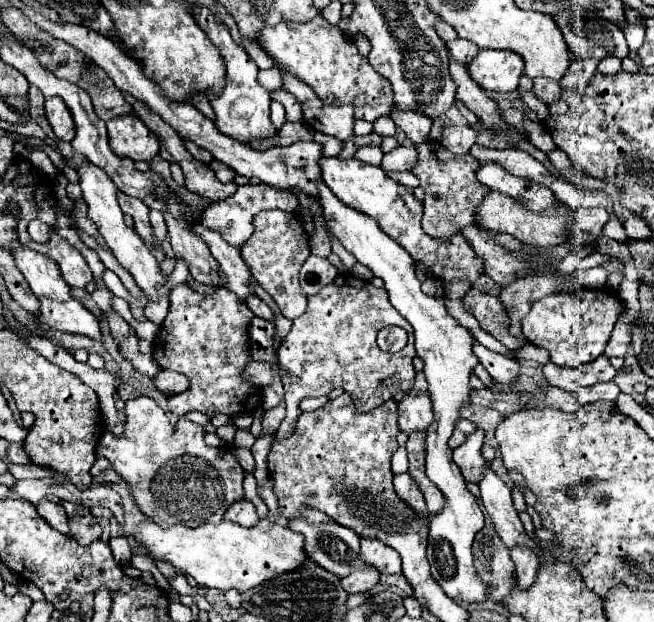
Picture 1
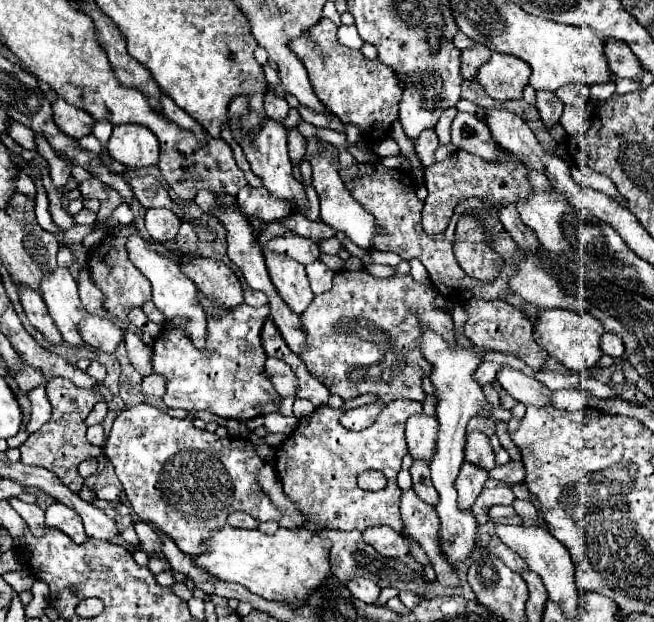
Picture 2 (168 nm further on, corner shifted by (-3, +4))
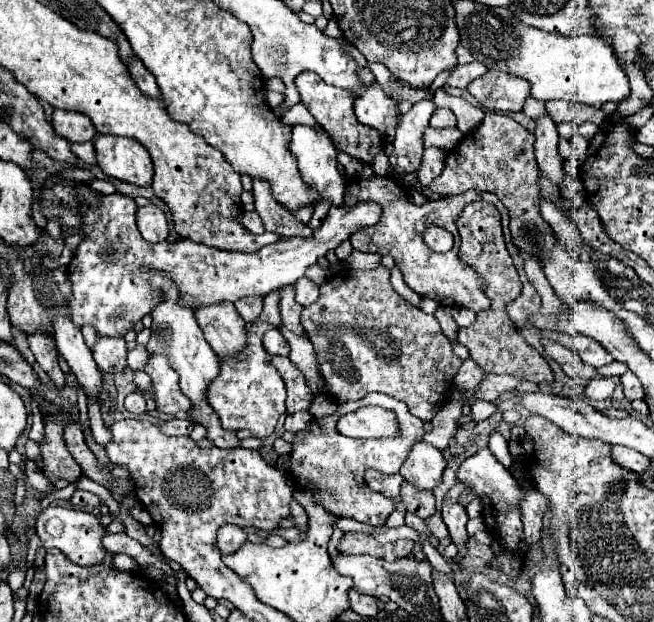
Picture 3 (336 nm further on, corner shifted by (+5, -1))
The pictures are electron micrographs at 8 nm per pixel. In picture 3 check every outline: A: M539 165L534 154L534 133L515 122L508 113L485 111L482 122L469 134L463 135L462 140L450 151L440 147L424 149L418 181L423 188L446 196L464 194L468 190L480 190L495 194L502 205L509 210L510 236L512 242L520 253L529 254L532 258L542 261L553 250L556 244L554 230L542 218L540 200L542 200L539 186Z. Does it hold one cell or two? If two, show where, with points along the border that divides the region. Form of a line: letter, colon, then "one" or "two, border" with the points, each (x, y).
A: two, border (447, 152), (442, 170), (429, 184), (429, 187)

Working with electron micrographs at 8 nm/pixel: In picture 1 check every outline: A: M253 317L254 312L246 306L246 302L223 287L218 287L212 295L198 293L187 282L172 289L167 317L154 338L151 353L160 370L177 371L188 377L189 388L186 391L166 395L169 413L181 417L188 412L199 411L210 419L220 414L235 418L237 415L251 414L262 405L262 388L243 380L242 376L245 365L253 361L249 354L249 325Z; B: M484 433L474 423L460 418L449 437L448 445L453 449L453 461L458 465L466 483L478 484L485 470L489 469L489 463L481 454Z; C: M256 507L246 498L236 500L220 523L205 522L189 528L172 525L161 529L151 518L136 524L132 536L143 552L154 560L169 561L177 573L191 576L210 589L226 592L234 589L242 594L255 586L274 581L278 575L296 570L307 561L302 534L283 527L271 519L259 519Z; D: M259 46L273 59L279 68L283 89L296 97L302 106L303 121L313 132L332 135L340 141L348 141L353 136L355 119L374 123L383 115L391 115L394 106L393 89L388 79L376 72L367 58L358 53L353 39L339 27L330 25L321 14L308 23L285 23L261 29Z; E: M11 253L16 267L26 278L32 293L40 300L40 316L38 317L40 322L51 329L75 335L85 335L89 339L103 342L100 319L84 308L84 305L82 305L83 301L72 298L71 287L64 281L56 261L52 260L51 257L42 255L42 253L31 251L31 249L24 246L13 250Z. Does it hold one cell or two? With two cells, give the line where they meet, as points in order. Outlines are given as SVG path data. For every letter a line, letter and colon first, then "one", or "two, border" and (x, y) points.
A: one
B: two, border (476, 427), (467, 436), (466, 440), (453, 450)
C: two, border (225, 519), (248, 527), (254, 525), (259, 519)
D: two, border (278, 67), (303, 80), (325, 102), (349, 104), (355, 118)
E: two, border (39, 298), (47, 297), (58, 301), (72, 298)

